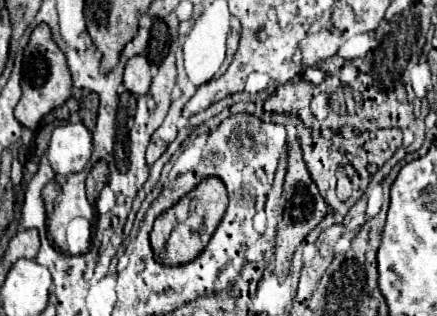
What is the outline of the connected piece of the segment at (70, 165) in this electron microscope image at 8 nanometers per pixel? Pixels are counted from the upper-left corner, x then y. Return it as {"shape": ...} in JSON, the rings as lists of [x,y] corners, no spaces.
{"shape":[[[66,124],[52,132],[50,146],[48,146],[48,160],[56,174],[68,176],[80,172],[92,154],[92,134],[82,124]]]}

